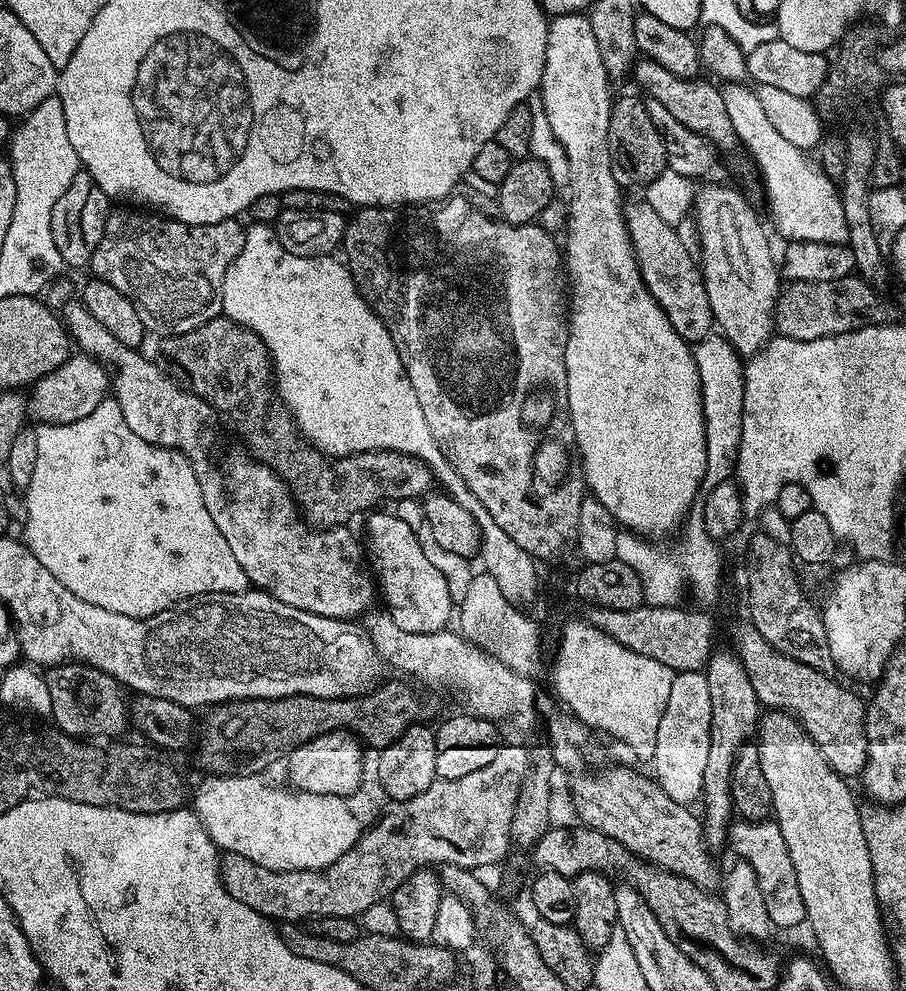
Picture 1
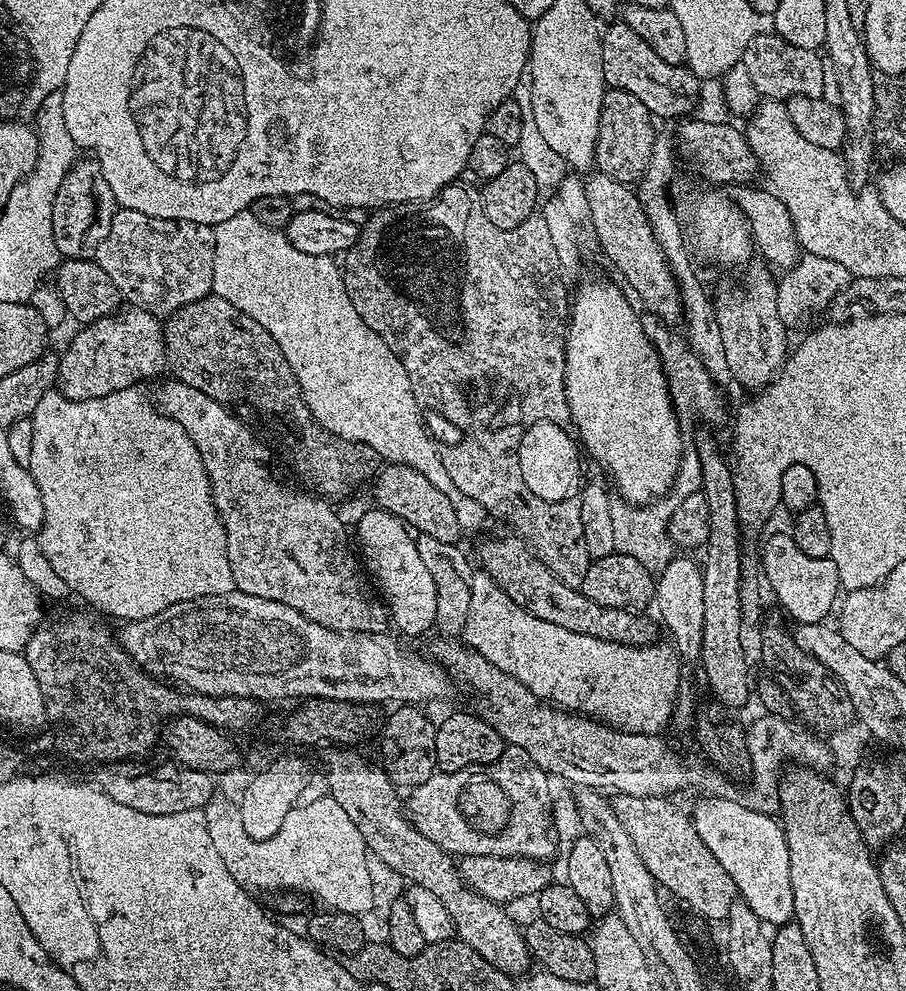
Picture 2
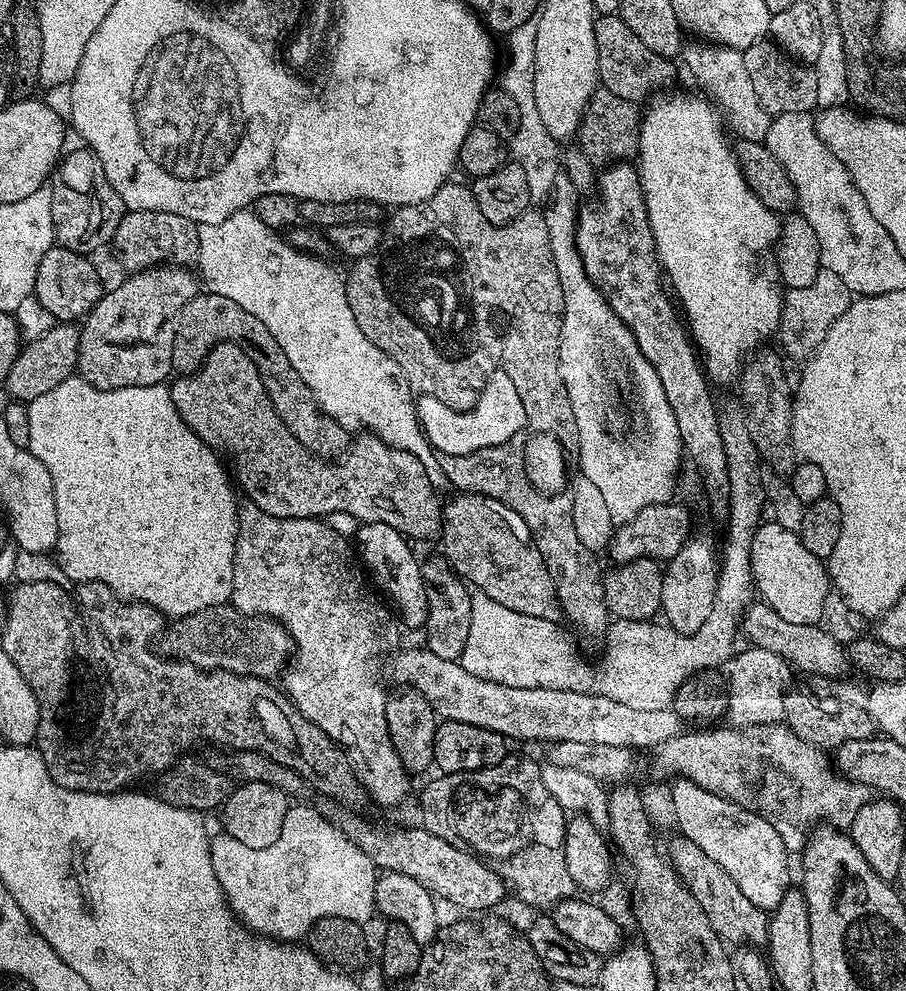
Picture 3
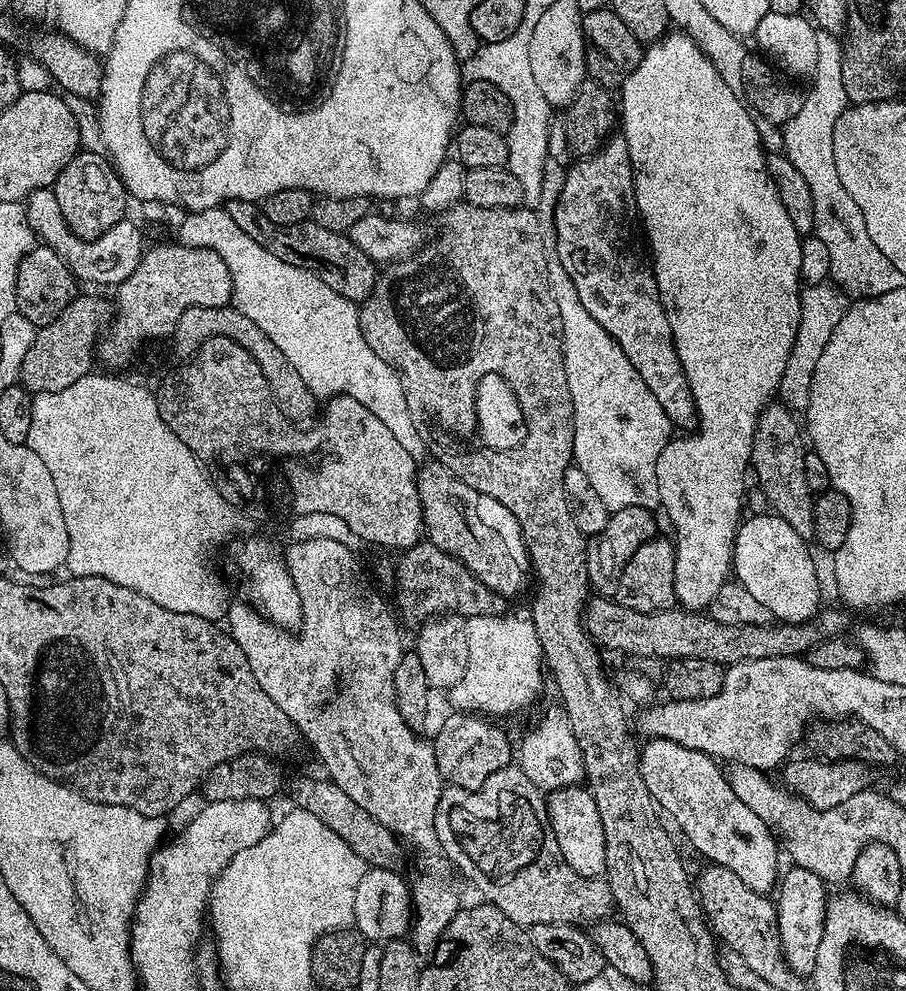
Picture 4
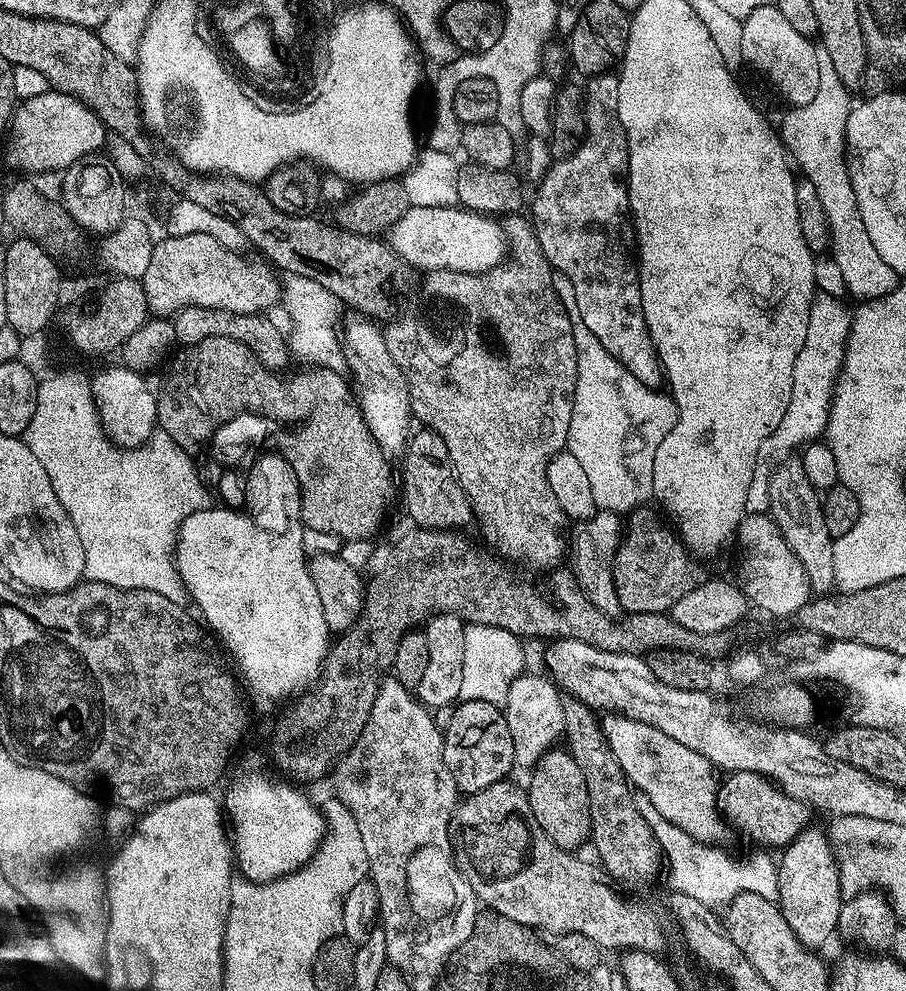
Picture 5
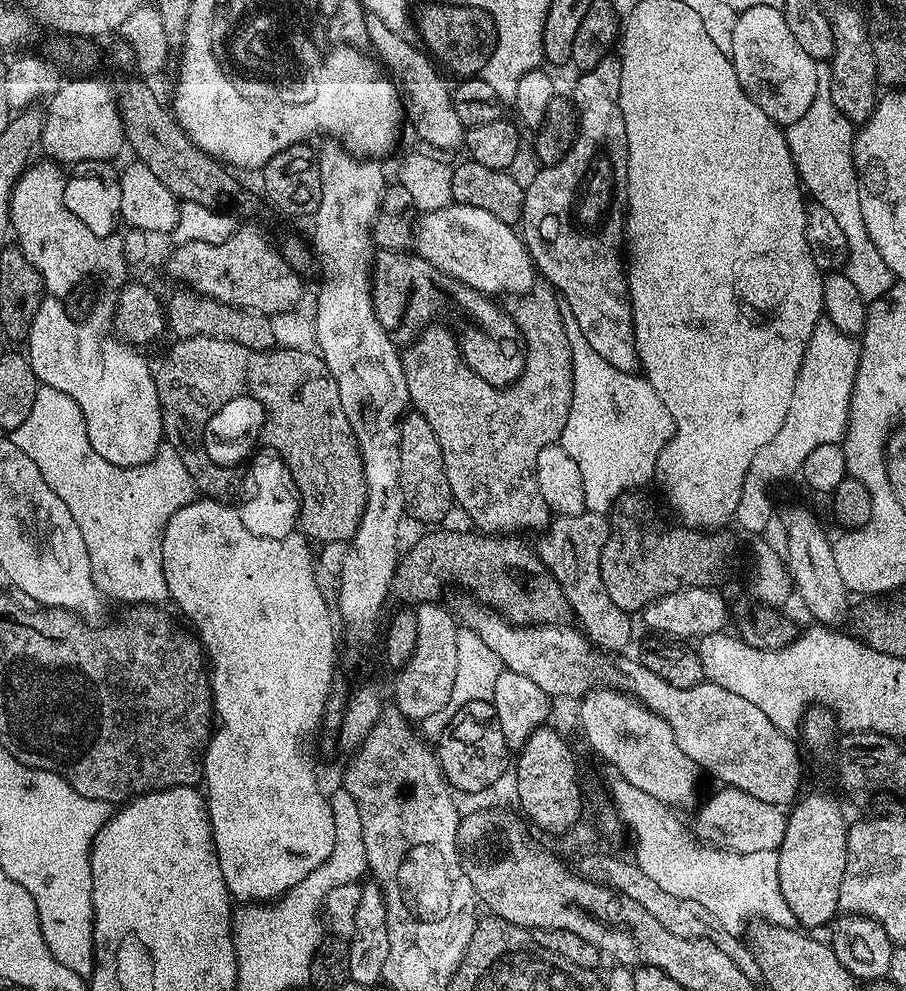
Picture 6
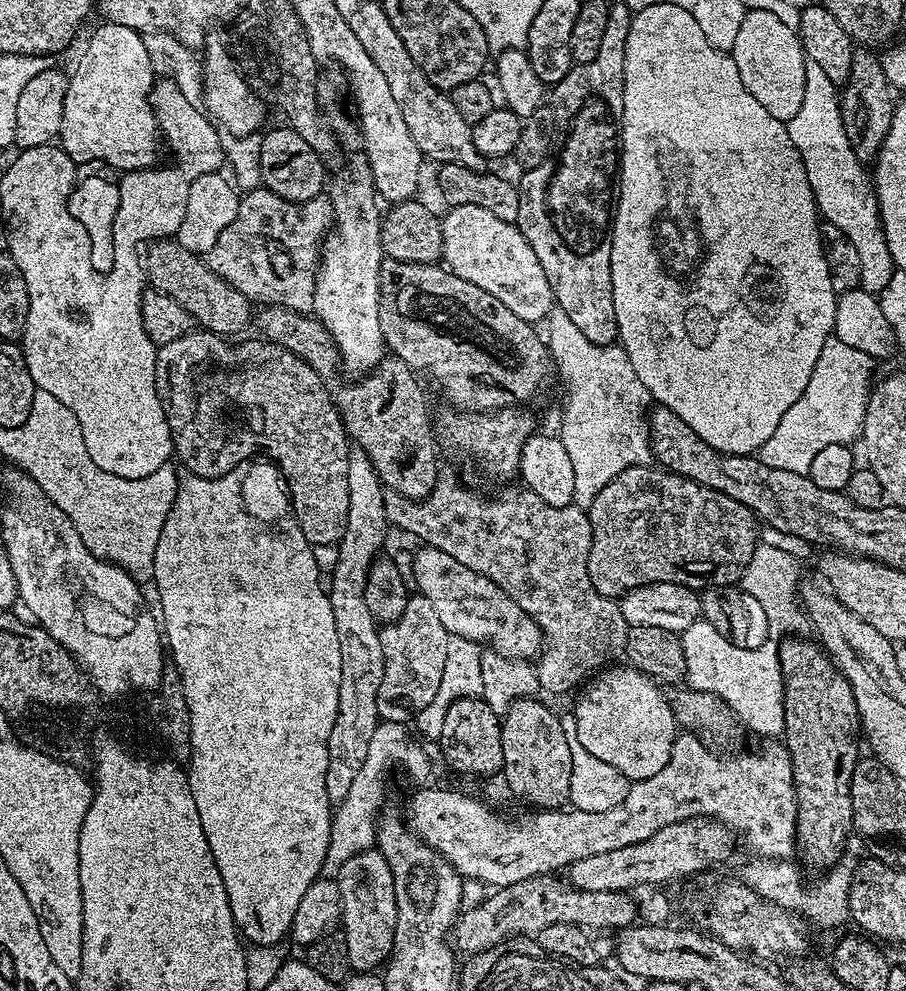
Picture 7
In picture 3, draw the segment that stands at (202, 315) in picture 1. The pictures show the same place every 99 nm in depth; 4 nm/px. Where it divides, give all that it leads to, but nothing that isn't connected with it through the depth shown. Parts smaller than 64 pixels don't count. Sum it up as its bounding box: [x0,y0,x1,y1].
[111,211,198,274]

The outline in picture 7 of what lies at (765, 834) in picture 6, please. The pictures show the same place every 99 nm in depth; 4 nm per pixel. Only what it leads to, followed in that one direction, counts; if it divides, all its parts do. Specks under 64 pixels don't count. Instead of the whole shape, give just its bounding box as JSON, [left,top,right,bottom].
[566,816,733,893]

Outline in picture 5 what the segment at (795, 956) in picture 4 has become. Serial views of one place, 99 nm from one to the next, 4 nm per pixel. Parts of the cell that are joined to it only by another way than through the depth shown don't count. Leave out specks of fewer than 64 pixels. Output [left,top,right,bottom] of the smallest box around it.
[778,827,842,950]

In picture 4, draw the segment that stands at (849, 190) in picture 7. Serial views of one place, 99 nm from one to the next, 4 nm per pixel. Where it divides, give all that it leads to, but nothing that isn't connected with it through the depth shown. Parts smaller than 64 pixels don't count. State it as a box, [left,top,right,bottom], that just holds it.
[756,34,854,210]

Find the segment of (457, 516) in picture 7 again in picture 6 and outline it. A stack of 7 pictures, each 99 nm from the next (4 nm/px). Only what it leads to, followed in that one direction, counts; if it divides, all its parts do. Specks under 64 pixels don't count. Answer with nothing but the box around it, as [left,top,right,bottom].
[538,510,633,654]

